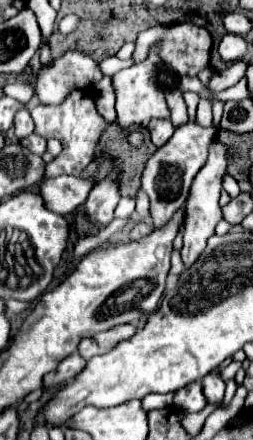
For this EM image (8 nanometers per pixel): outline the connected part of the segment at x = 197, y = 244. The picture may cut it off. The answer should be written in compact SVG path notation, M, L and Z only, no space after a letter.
M213 142L209 148L209 160L203 166L203 170L199 170L199 174L195 176L189 200L185 204L187 216L185 216L185 226L183 226L183 248L181 248L183 268L191 266L191 262L199 258L199 254L203 252L203 246L207 246L207 238L215 232L217 222L223 220L223 210L219 206L219 194L221 194L221 178L227 172L225 166L227 166L227 148L219 142Z

